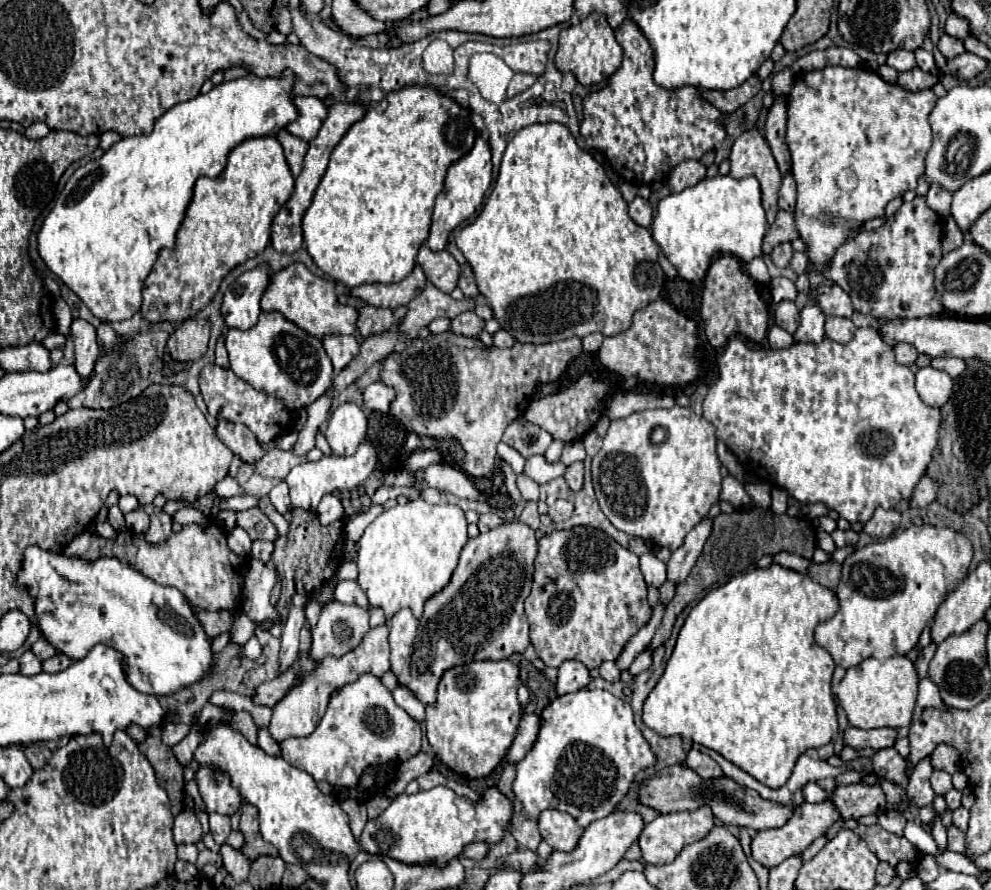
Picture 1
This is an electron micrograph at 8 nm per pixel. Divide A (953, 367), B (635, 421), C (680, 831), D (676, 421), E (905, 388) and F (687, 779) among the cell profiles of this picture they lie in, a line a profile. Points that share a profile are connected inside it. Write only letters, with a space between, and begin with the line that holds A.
A
B D
C
E
F

